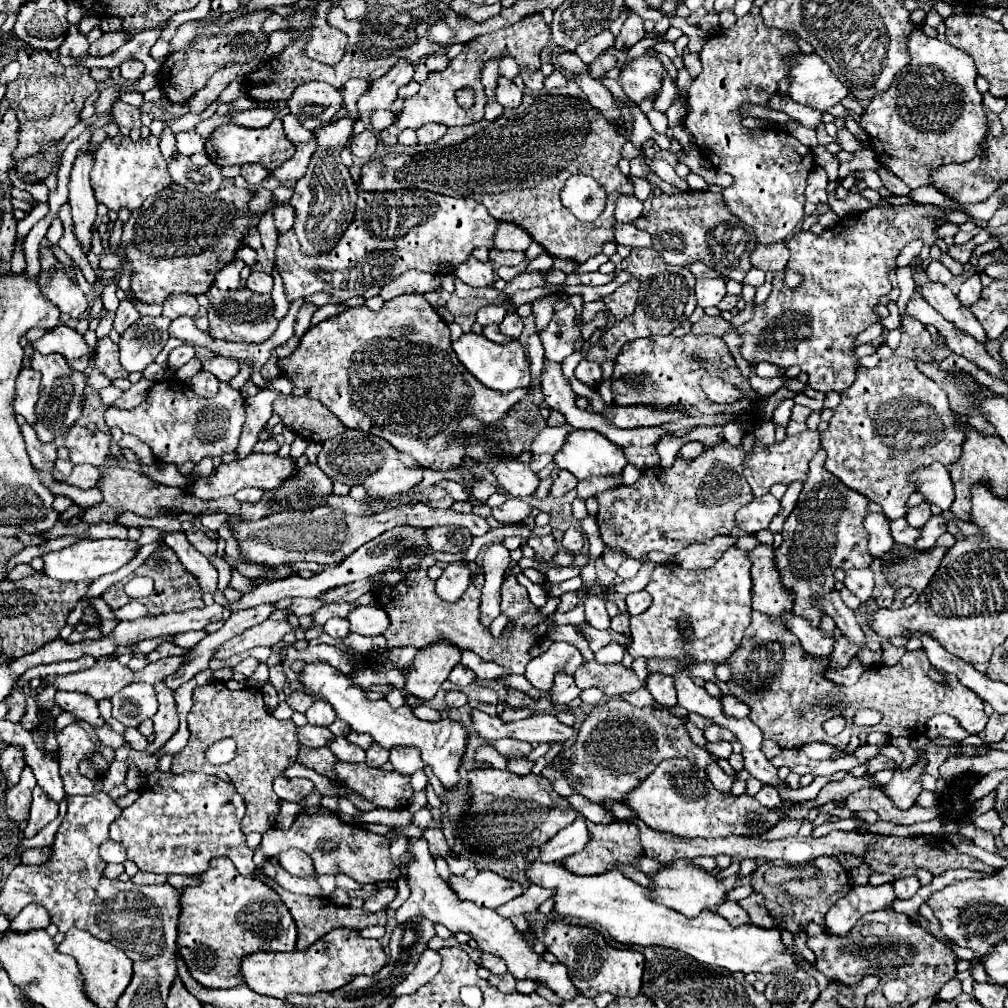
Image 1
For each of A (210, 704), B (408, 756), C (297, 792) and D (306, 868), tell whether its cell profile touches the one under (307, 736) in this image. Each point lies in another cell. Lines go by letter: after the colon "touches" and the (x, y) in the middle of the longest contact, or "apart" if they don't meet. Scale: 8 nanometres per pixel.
A: touches (296, 734)
B: apart
C: apart
D: apart

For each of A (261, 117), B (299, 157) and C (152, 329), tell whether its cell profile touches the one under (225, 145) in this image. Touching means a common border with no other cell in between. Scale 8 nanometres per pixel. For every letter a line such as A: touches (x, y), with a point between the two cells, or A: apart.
A: touches (253, 127)
B: touches (286, 160)
C: apart

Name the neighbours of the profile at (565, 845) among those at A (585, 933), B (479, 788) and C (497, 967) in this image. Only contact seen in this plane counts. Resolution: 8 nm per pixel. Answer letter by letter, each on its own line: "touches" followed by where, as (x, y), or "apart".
A: apart
B: touches (557, 833)
C: apart

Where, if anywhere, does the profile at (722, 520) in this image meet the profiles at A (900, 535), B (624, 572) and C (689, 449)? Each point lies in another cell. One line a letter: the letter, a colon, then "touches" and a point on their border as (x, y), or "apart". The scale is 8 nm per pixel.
A: apart
B: touches (632, 557)
C: touches (692, 458)

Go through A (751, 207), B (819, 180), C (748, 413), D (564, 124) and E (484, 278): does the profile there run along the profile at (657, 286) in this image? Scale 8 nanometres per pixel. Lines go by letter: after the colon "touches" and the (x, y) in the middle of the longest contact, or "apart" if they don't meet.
A: apart
B: apart
C: touches (640, 338)
D: apart
E: apart

